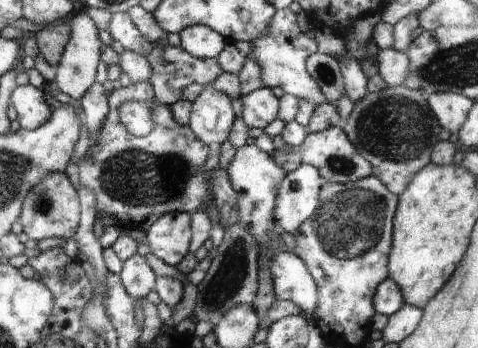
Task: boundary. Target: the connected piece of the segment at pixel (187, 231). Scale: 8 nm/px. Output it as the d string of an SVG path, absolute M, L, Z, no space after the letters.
M165 213L149 221L146 230L151 252L163 263L175 267L189 252L192 238L190 213Z

